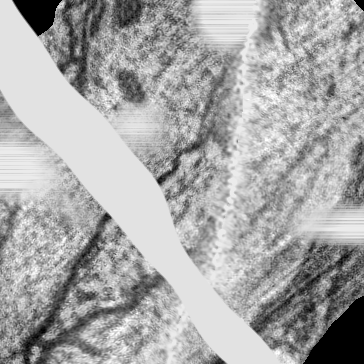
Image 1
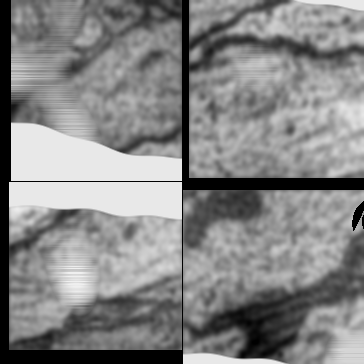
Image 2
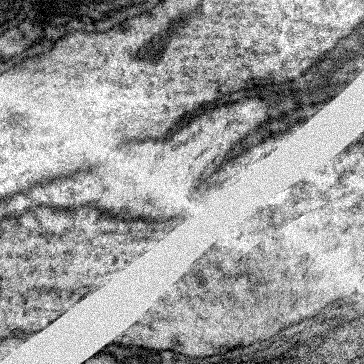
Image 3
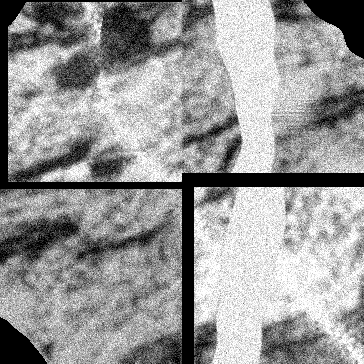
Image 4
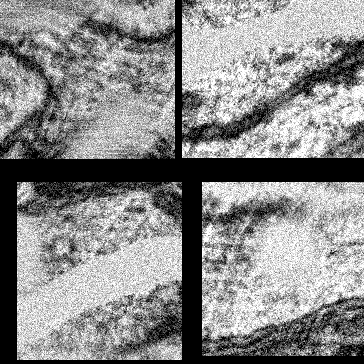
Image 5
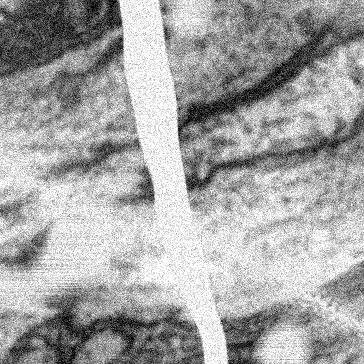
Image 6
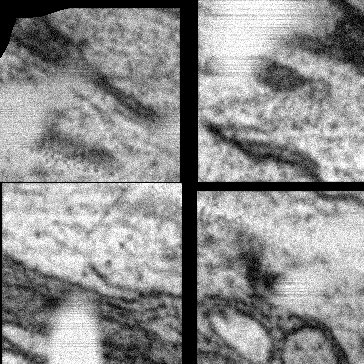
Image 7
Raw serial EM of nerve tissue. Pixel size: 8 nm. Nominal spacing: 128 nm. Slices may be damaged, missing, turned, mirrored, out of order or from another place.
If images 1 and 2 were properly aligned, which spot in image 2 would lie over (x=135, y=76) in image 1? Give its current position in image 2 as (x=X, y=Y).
(x=206, y=249)

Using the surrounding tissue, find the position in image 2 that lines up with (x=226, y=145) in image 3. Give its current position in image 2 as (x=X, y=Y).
(x=261, y=346)

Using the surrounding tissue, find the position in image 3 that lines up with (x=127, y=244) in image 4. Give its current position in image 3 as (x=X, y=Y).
(x=203, y=186)

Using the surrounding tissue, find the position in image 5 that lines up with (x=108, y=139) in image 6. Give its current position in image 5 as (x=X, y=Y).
(x=149, y=320)

